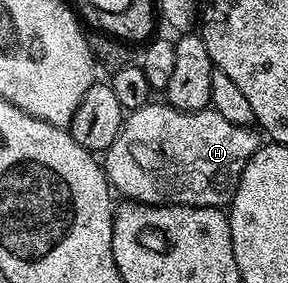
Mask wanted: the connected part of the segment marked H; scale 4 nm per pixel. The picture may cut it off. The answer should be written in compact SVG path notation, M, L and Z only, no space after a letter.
M150 100L125 117L114 144L103 151L102 165L109 187L125 199L159 203L160 177L168 174L173 199L183 199L188 190L191 205L228 208L250 156L261 144L261 135L252 126L230 124L214 109L179 110L167 101Z

